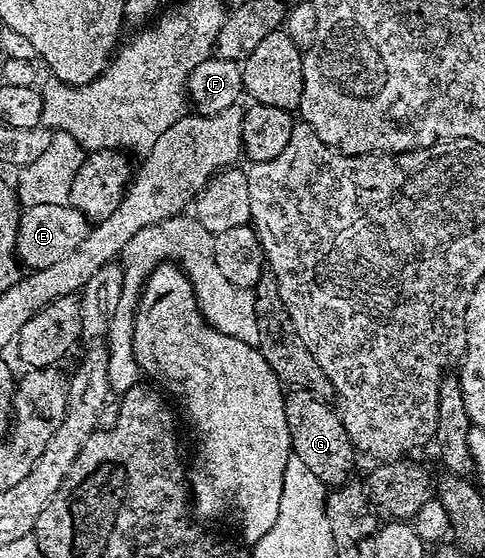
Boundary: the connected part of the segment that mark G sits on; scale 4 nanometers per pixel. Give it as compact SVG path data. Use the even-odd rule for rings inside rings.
M302 388L287 391L284 396L284 418L288 422L290 451L316 478L327 486L345 484L351 479L350 471L354 468L356 449L354 443L342 425L341 415L333 407L329 408L325 399Z

